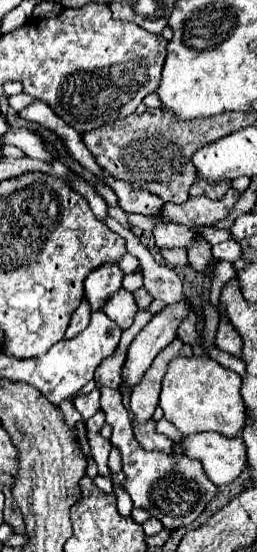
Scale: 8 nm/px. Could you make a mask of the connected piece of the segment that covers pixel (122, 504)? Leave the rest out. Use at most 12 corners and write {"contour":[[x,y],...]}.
{"contour":[[114,485],[118,511],[130,515],[134,509],[130,495],[120,485]]}

